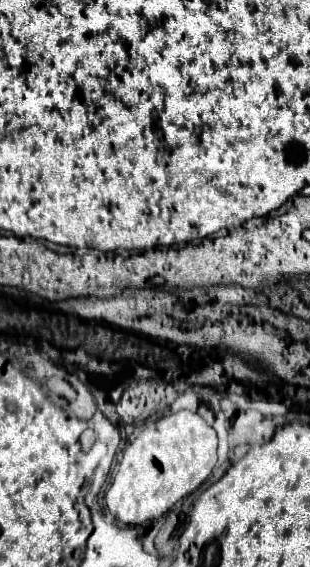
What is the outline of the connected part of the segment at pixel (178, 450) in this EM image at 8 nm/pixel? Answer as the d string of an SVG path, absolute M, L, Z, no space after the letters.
M181 410L175 414L167 414L155 422L149 420L143 432L123 452L117 476L113 478L111 488L105 494L107 508L111 510L117 522L127 526L143 526L155 522L163 518L181 498L197 490L209 478L215 462L217 462L217 434L197 412Z

